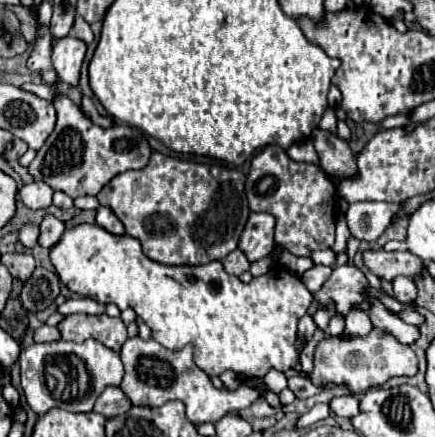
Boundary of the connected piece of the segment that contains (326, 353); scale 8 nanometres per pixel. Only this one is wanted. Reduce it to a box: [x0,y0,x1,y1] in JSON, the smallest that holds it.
[308,327,418,393]

